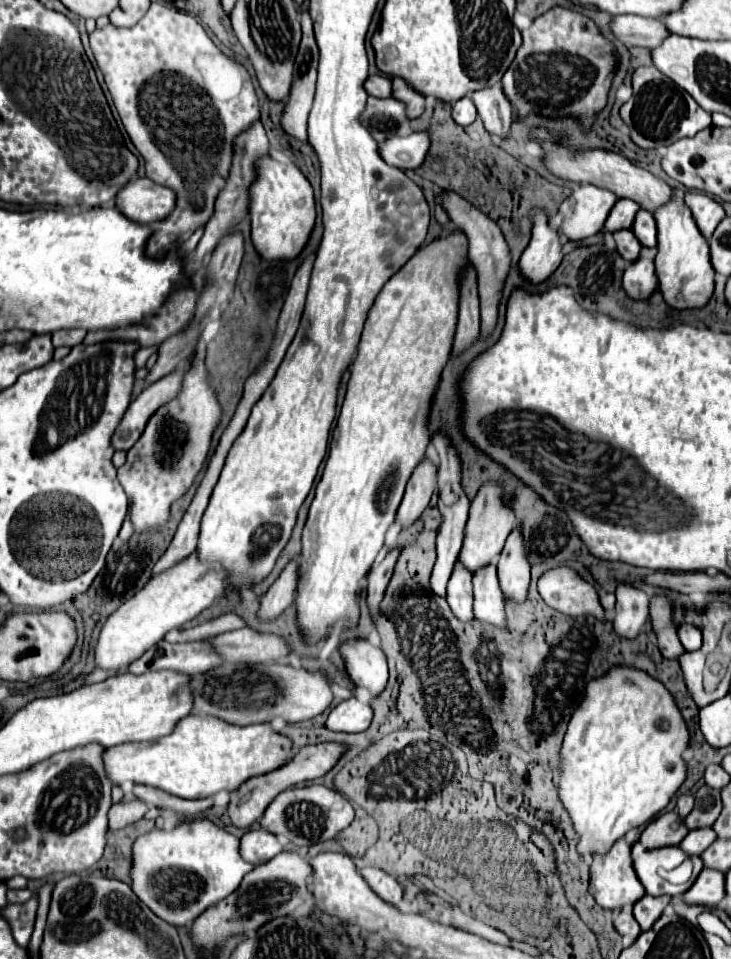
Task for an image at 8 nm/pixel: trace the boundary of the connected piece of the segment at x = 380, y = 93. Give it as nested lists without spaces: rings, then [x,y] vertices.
[[[369,76],[363,84],[365,92],[375,98],[389,98],[391,96],[391,82],[385,76]]]

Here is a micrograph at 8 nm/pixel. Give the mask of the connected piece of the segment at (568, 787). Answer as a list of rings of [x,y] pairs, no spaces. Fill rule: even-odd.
[[[615,666],[609,672],[605,672],[601,678],[593,678],[593,680],[587,682],[585,696],[579,702],[579,706],[575,708],[575,712],[571,714],[569,728],[567,728],[567,734],[565,734],[565,740],[563,740],[563,748],[561,748],[561,762],[563,762],[563,766],[561,766],[561,780],[559,780],[559,796],[561,796],[563,806],[571,814],[571,820],[575,824],[575,830],[581,836],[579,852],[585,858],[591,858],[591,854],[595,854],[595,852],[599,852],[599,854],[607,852],[617,838],[625,836],[631,828],[637,828],[643,822],[649,822],[655,814],[659,814],[671,802],[671,798],[675,796],[675,792],[679,790],[679,786],[685,782],[685,776],[687,776],[687,766],[685,766],[685,760],[683,760],[683,752],[685,752],[687,744],[689,744],[689,728],[687,728],[687,722],[685,722],[681,710],[677,708],[675,698],[671,696],[671,692],[657,678],[649,676],[643,670],[631,668],[631,666]]]

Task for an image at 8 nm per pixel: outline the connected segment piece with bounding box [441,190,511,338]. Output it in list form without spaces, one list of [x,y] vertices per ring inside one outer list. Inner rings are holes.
[[[441,190],[441,206],[443,206],[443,210],[447,210],[447,216],[451,218],[451,222],[455,226],[459,226],[461,230],[465,230],[465,234],[469,238],[469,260],[477,272],[479,300],[481,300],[481,336],[487,338],[495,330],[503,284],[505,284],[505,278],[511,270],[509,246],[503,238],[501,228],[489,216],[485,216],[483,212],[473,208],[467,200],[463,200],[459,194],[455,194],[451,190]]]

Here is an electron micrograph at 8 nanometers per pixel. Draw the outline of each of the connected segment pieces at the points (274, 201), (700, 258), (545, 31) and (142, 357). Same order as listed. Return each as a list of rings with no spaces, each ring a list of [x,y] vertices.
[[[265,156],[257,162],[257,182],[251,186],[251,238],[255,250],[261,254],[263,260],[295,260],[309,242],[309,236],[315,226],[315,198],[313,188],[301,170],[295,164],[283,164]]]
[[[679,194],[655,212],[657,220],[657,256],[655,274],[659,280],[659,290],[667,306],[677,310],[693,310],[707,306],[715,288],[715,270],[709,262],[709,244],[701,236],[693,216]]]
[[[561,6],[551,8],[549,12],[545,12],[543,16],[535,18],[533,24],[521,32],[521,48],[517,50],[515,60],[511,62],[511,66],[507,68],[501,86],[503,86],[503,94],[505,98],[513,104],[519,120],[523,120],[529,114],[541,114],[547,118],[573,118],[579,122],[579,126],[589,132],[591,124],[595,120],[595,116],[607,106],[607,96],[609,96],[609,88],[617,70],[617,50],[611,44],[611,40],[607,40],[601,30],[597,28],[597,24],[583,16],[581,12],[573,12]]]
[[[157,344],[157,345],[154,345],[151,347],[141,348],[140,350],[138,350],[134,356],[136,367],[138,369],[144,368],[148,358],[153,353],[156,353],[158,351],[159,347],[160,347],[160,344]]]

